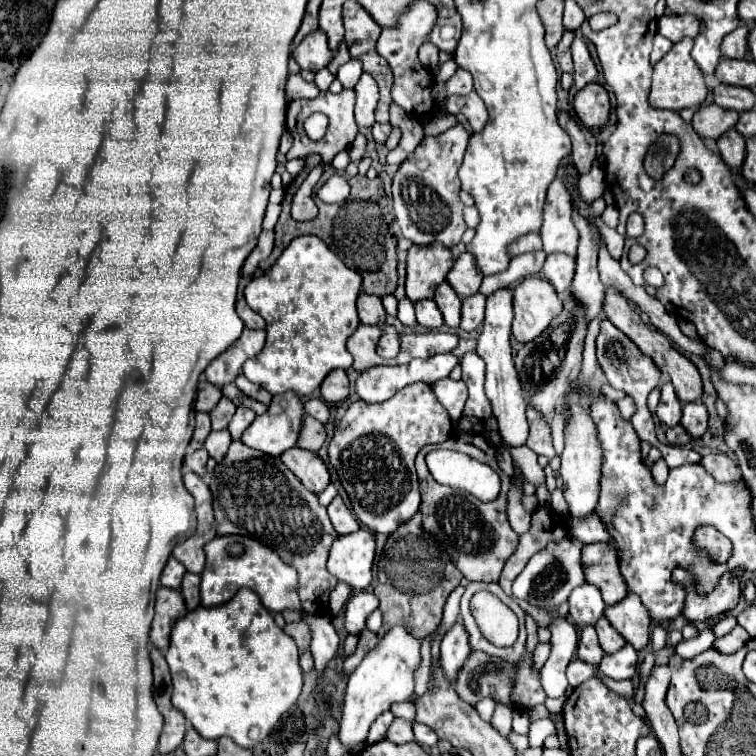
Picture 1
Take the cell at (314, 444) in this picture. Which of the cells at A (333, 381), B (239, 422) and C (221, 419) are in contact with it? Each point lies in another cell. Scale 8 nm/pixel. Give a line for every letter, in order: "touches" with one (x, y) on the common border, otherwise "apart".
A: apart
B: apart
C: apart

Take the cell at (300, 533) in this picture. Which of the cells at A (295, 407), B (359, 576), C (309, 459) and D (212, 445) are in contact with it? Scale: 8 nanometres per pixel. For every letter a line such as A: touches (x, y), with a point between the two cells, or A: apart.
A: touches (257, 449)
B: touches (327, 559)
C: touches (297, 477)
D: touches (227, 451)

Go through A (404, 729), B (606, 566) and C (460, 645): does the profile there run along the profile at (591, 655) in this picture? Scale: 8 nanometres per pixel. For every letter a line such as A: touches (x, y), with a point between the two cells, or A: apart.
A: apart
B: apart
C: apart

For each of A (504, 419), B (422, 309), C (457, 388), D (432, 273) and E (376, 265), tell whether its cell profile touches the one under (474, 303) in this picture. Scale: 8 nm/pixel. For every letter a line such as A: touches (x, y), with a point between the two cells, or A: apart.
A: touches (484, 310)
B: apart
C: apart
D: apart
E: apart

